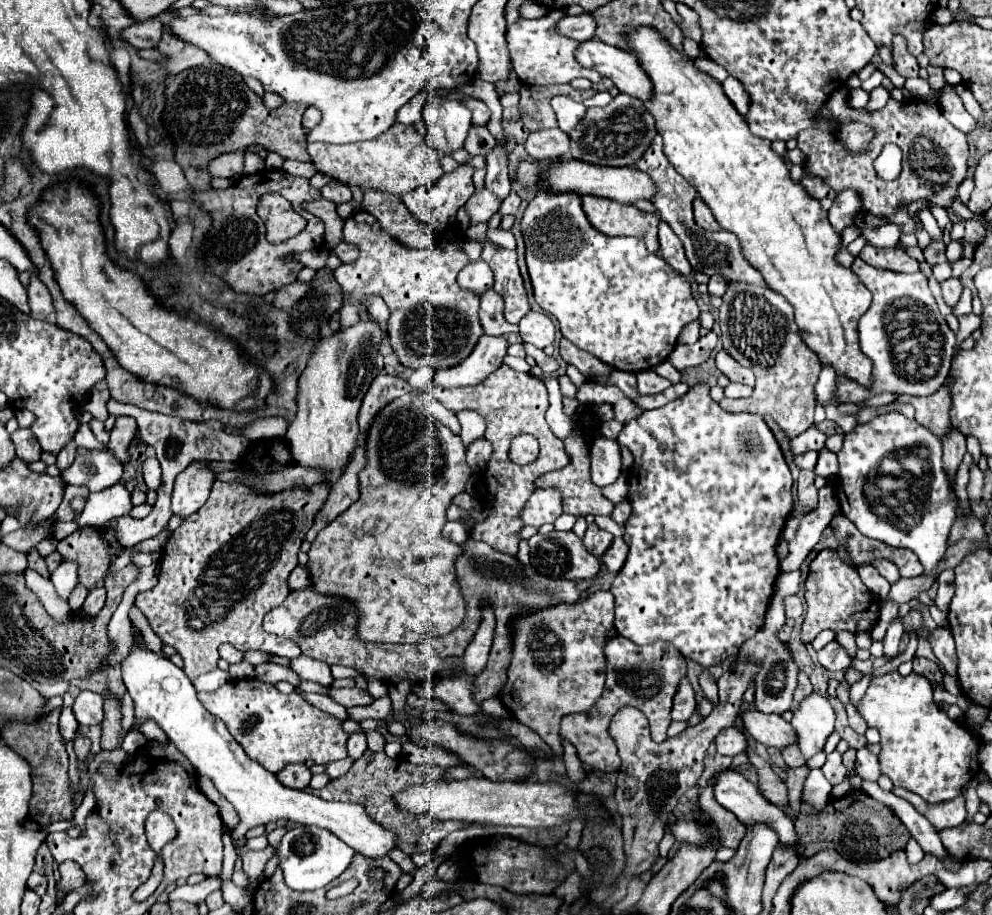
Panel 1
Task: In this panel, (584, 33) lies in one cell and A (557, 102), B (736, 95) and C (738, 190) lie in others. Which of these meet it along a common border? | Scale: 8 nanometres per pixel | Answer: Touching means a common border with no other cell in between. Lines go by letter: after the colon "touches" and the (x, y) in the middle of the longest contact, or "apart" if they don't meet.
A: apart
B: apart
C: touches (588, 40)

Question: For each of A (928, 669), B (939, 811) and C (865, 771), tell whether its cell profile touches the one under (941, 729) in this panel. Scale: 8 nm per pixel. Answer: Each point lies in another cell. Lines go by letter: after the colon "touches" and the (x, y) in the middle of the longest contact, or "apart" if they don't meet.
A: touches (923, 677)
B: touches (922, 798)
C: touches (879, 765)

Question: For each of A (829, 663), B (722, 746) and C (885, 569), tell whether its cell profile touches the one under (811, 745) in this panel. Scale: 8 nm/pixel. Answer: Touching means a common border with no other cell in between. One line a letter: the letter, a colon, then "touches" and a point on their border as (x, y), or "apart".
A: apart
B: apart
C: apart

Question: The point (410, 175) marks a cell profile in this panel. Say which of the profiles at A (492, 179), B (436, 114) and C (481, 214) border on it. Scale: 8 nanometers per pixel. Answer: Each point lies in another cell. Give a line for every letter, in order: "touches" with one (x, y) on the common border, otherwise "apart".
A: apart
B: touches (427, 144)
C: apart

